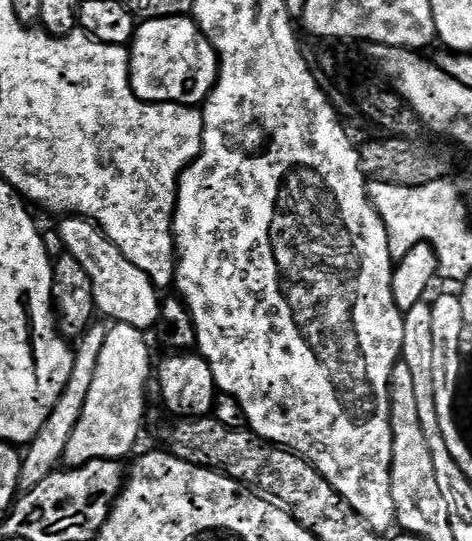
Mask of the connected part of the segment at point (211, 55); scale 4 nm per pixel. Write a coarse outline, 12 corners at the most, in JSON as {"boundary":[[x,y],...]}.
{"boundary":[[191,16],[140,21],[129,43],[143,102],[198,107],[217,52]]}

